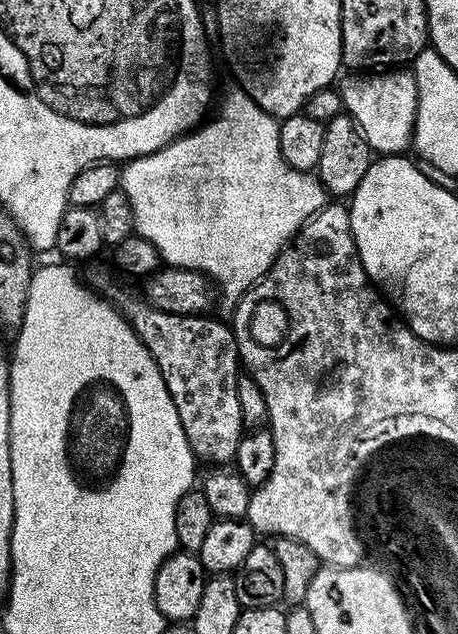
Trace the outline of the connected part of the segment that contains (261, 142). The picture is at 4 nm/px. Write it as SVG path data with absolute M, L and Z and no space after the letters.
M233 88L233 91L226 96L225 103L222 104L221 111L218 112L217 119L214 122L212 120L206 121L196 130L176 138L174 142L170 142L162 150L124 163L121 170L119 189L125 193L131 204L134 231L142 234L147 240L151 240L151 244L155 244L155 248L161 253L162 259L170 267L182 266L188 270L198 270L201 274L208 276L209 281L215 284L216 289L220 293L221 290L225 293L225 298L229 301L229 304L236 303L237 299L242 298L273 267L274 260L293 241L293 237L300 232L301 227L309 219L314 218L318 210L327 205L327 191L321 179L312 173L291 168L287 164L287 160L283 160L283 152L279 148L280 127L280 121L271 117L267 112L263 112L263 108L259 108L259 104L255 104L255 100L251 100L251 96L247 96L245 90Z

